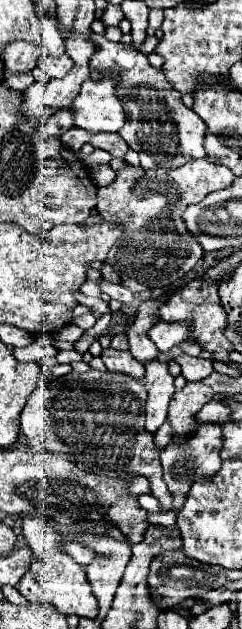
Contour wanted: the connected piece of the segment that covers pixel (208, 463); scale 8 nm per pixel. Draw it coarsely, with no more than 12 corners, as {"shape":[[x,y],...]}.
{"shape":[[204,423],[186,447],[164,447],[170,493],[220,469],[222,423]]}

